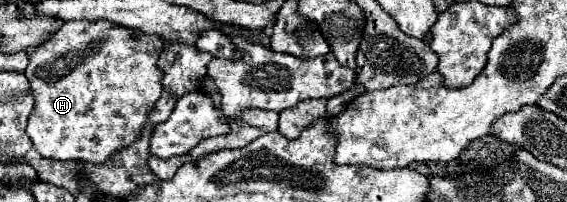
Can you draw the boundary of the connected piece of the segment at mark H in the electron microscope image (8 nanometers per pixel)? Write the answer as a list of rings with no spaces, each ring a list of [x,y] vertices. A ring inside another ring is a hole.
[[[67,21],[51,39],[41,43],[25,69],[35,97],[35,109],[29,117],[27,135],[33,147],[47,159],[105,163],[115,151],[133,143],[145,125],[149,111],[161,97],[161,69],[157,67],[163,41],[159,35],[143,35],[111,21]]]

